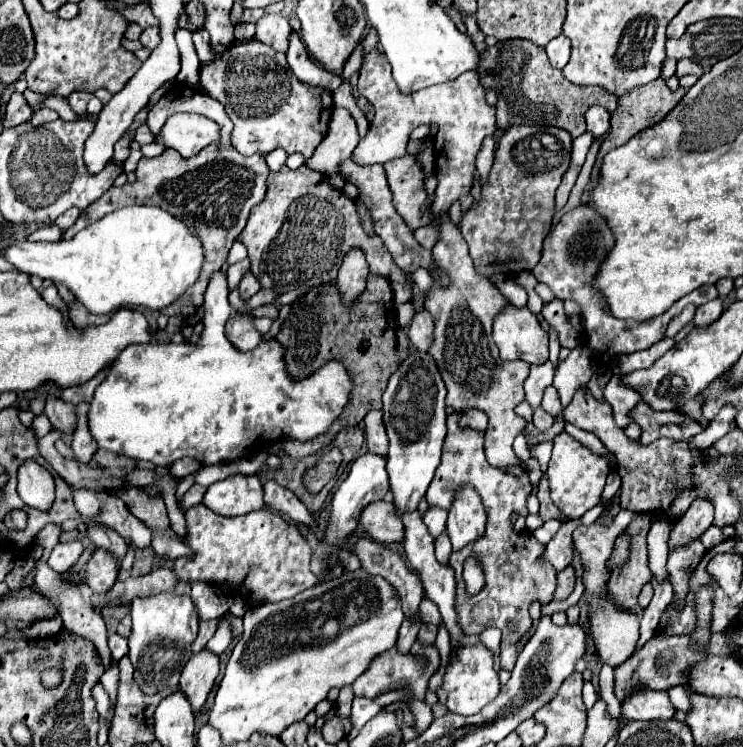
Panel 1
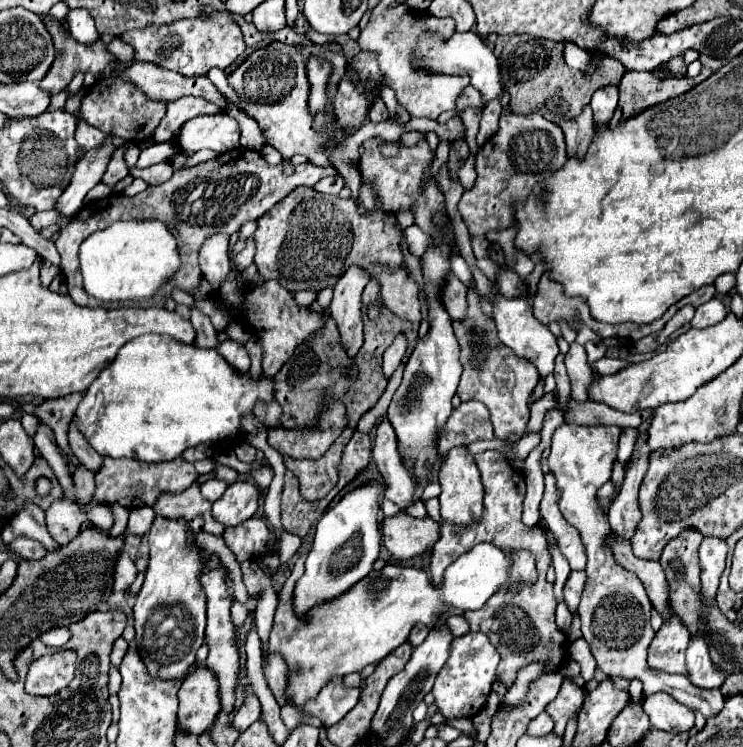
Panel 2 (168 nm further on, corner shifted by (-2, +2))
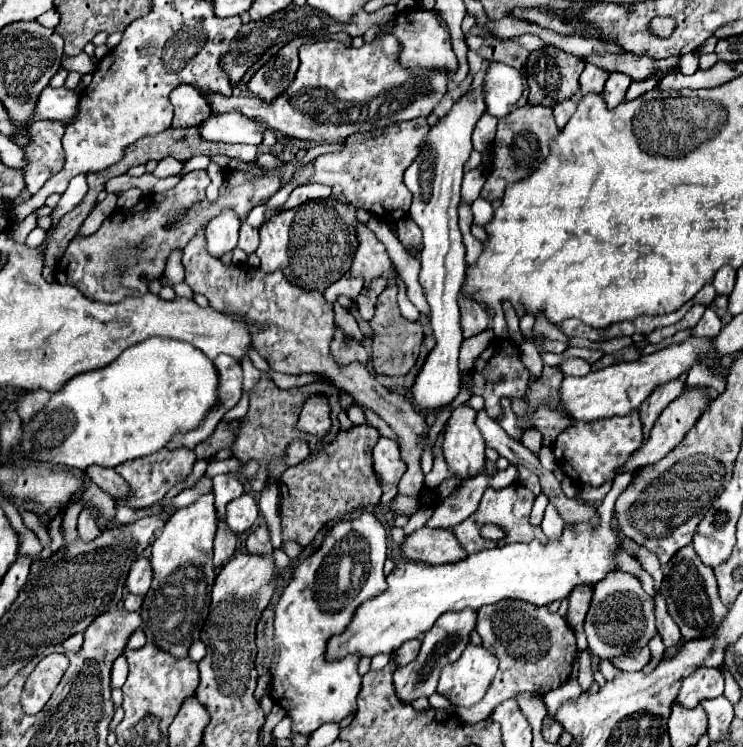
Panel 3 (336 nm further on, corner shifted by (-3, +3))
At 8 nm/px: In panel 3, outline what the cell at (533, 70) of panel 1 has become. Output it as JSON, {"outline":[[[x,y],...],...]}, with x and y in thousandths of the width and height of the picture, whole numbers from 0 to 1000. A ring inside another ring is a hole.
{"outline":[[[738,62],[735,67],[716,70],[713,78],[711,78],[711,102],[708,102],[708,110],[713,115],[713,129],[711,129],[713,139],[727,139],[727,142],[746,145],[748,137],[756,137],[759,131],[767,131],[781,118],[778,102],[783,99],[783,94],[786,94],[786,80],[759,70],[754,64]]]}

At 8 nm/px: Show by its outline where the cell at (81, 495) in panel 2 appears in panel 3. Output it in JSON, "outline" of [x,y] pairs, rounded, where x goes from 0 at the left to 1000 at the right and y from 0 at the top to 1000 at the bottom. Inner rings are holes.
{"outline":[[[110,683],[108,685],[108,693],[105,693],[105,715],[113,726],[124,726],[127,720],[135,718],[135,707],[127,696],[127,688],[124,683]]]}

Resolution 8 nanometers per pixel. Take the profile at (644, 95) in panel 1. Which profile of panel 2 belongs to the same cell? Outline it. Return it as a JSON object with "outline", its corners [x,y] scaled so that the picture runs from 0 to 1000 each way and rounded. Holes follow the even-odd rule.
{"outline":[[[952,92],[949,100],[941,100],[941,103],[933,103],[933,106],[925,106],[925,103],[906,103],[906,106],[884,106],[879,103],[876,98],[857,98],[857,95],[844,95],[833,111],[833,143],[838,149],[838,162],[841,159],[849,159],[852,154],[860,154],[860,149],[865,151],[868,146],[873,143],[882,143],[898,133],[906,133],[922,122],[927,122],[930,116],[935,116],[943,103],[952,103],[957,100],[957,95]]]}

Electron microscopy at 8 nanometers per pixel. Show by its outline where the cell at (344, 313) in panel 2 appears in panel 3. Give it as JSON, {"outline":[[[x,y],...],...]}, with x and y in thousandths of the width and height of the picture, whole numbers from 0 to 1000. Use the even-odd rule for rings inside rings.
{"outline":[[[452,439],[450,455],[444,458],[444,471],[455,490],[468,490],[474,485],[495,487],[495,471],[490,469],[490,463],[476,452],[466,455],[466,447],[460,439]]]}

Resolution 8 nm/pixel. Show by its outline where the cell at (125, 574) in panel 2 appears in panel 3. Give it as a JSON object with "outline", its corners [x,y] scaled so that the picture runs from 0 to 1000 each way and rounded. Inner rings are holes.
{"outline":[[[186,747],[178,755],[178,760],[175,760],[175,768],[172,768],[172,776],[170,776],[170,787],[178,795],[197,798],[199,790],[202,790],[202,779],[205,779],[202,750],[199,747]]]}

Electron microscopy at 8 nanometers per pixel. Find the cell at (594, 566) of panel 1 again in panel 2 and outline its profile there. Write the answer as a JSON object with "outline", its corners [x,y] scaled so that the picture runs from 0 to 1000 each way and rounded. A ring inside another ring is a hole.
{"outline":[[[763,566],[744,580],[742,606],[736,614],[739,633],[747,639],[747,649],[752,657],[752,671],[750,671],[752,684],[760,692],[760,697],[779,711],[790,740],[790,756],[787,756],[790,780],[779,807],[782,847],[795,866],[803,893],[817,906],[838,906],[847,912],[860,909],[865,914],[868,930],[892,925],[908,933],[914,941],[943,952],[946,960],[965,957],[973,949],[973,938],[976,938],[970,922],[941,922],[930,917],[927,909],[919,904],[892,901],[871,890],[871,866],[882,850],[873,834],[876,805],[860,772],[828,754],[825,740],[820,738],[817,730],[817,719],[822,714],[817,689],[803,673],[803,655],[814,644],[820,644],[825,620],[830,614],[830,588],[833,588],[833,572],[785,572],[785,569]]]}

